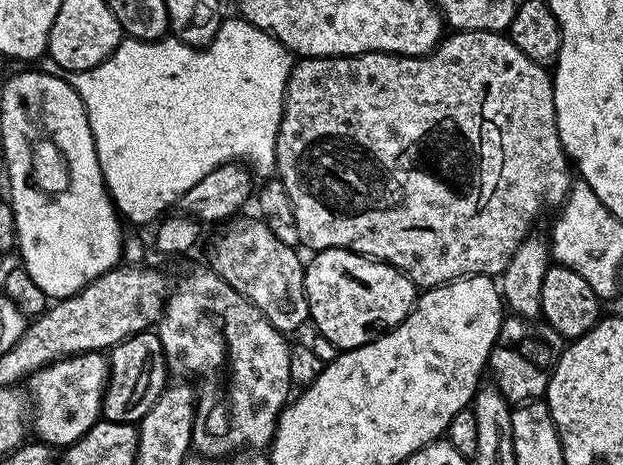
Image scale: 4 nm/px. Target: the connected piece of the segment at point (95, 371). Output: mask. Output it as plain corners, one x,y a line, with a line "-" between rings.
103,353
78,354
70,358
64,358
60,362
51,362
43,366
27,379
26,386
32,389
36,397
36,406
44,414
52,418
40,418
36,422
36,430
41,439
53,448
67,448
84,435
91,426
102,418
102,403
104,400
104,388
108,385
109,359

